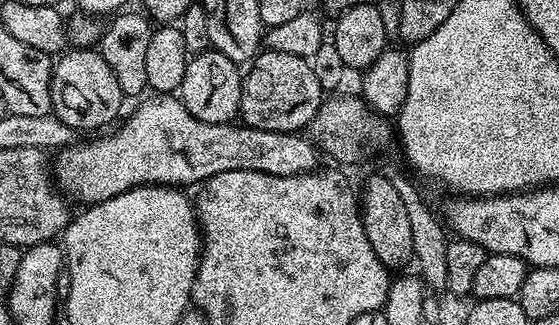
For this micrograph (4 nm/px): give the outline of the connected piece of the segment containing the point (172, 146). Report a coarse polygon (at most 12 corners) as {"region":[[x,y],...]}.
{"region":[[176,96],[142,100],[98,141],[52,158],[88,207],[141,185],[223,171],[318,168],[301,133],[203,123]]}

